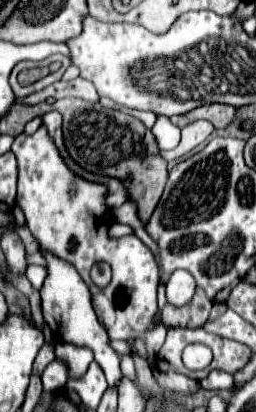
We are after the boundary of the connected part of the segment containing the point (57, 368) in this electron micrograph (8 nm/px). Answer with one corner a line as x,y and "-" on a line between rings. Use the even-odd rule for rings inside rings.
51,361
45,367
41,379
43,379
43,389
61,389
67,383
67,367
61,361

